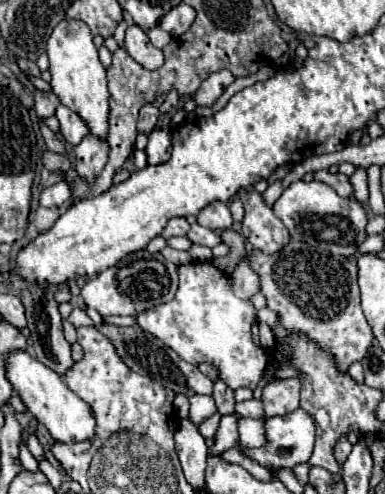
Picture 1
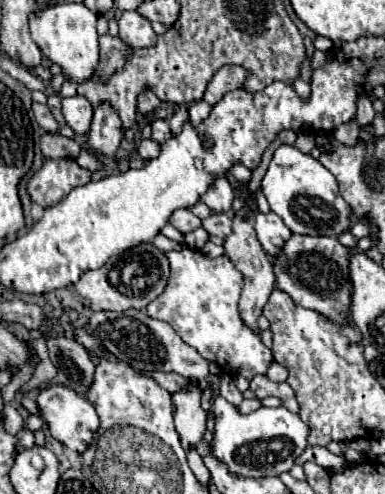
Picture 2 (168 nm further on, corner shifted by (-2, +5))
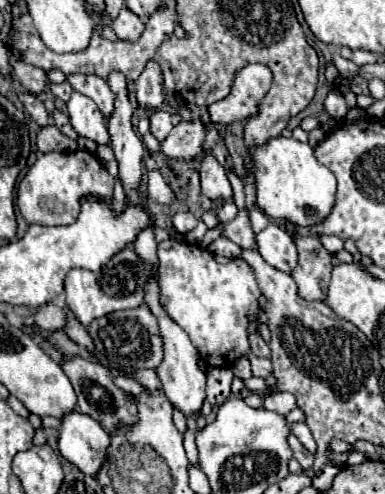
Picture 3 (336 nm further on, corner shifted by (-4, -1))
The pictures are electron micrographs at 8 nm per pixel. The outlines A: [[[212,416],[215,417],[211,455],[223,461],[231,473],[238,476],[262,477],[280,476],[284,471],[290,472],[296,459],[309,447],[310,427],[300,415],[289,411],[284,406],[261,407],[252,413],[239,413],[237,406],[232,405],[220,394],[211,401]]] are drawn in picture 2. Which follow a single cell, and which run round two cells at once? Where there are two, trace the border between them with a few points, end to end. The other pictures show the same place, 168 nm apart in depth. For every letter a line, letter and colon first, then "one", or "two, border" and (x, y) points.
A: one

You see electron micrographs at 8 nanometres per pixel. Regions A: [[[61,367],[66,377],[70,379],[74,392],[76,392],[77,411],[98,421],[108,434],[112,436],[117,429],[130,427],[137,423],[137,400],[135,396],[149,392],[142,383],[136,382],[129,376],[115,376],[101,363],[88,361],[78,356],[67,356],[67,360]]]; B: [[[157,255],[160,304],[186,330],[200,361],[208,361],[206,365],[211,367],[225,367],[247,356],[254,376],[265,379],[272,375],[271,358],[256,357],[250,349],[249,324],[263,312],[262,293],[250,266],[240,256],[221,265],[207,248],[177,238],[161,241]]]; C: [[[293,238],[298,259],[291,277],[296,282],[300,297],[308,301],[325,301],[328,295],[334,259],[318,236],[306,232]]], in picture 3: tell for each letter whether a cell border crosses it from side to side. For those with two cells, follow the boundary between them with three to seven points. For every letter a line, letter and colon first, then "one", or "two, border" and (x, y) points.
A: two, border (114, 375), (112, 380), (115, 384), (134, 396)
B: one
C: one

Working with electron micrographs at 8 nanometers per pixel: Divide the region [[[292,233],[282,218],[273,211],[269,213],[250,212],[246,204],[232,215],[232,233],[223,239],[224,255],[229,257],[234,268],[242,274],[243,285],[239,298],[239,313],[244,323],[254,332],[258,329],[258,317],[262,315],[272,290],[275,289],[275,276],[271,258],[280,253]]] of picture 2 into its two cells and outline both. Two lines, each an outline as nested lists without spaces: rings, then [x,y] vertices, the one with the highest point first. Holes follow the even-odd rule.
[[[246,204],[240,211],[232,215],[232,233],[223,239],[224,255],[229,257],[234,268],[242,274],[243,285],[239,298],[239,313],[244,323],[254,332],[260,333],[258,329],[258,317],[262,315],[263,307],[266,305],[272,290],[275,289],[275,276],[271,256],[262,249],[262,244],[258,241],[256,230],[254,230],[255,212],[250,212]]]
[[[271,210],[269,213],[255,212],[253,226],[258,241],[262,244],[262,249],[271,258],[280,253],[282,247],[292,236],[290,229],[286,227],[282,218]]]

